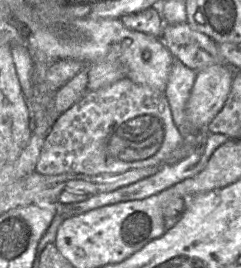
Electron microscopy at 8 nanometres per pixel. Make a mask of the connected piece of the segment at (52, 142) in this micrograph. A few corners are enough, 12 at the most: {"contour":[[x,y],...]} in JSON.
{"contour":[[129,78],[52,125],[36,172],[119,174],[183,142],[163,91]]}

